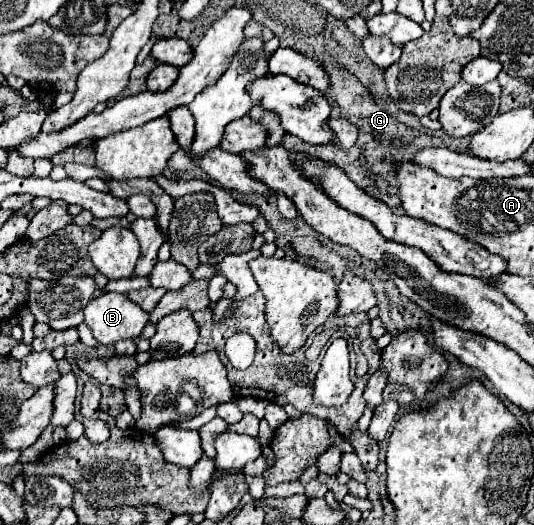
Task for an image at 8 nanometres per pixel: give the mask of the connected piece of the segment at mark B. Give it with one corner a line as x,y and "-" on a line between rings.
102,293
100,297
92,299
84,309
84,323
90,327
94,339
102,345
112,345
124,339
136,339
144,325
148,323
148,313
142,311
136,303
132,303
126,295
120,293

